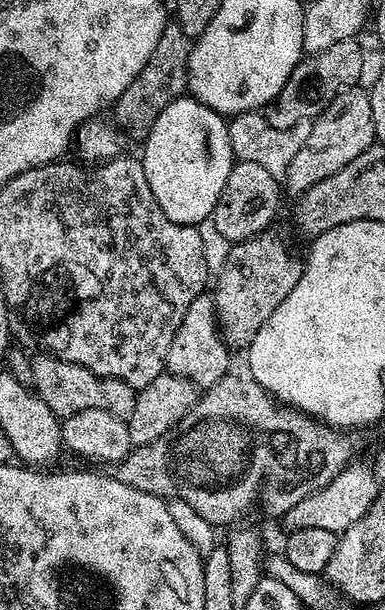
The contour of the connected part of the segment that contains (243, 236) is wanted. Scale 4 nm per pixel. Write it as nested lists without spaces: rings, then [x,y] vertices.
[[[236,160],[230,170],[230,178],[226,178],[226,186],[222,186],[222,198],[218,198],[218,206],[214,206],[210,219],[214,226],[218,226],[218,234],[222,234],[222,238],[233,242],[249,240],[273,227],[272,219],[280,208],[280,196],[282,184],[274,174],[269,174],[254,162]]]

